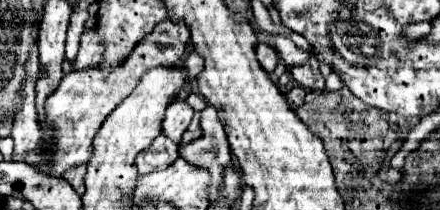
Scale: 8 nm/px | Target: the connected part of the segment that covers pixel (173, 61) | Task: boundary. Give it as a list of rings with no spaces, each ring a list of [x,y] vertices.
[[[166,19],[154,29],[154,33],[150,33],[150,37],[144,37],[134,47],[130,57],[126,57],[126,61],[122,61],[122,65],[118,65],[118,69],[108,71],[108,69],[102,69],[102,65],[98,65],[94,69],[66,73],[64,79],[60,81],[58,89],[46,99],[46,119],[56,121],[54,147],[52,147],[52,151],[56,151],[56,153],[52,153],[50,163],[42,163],[40,151],[34,149],[26,155],[26,163],[30,163],[38,171],[42,171],[46,175],[54,175],[54,177],[60,177],[70,167],[88,163],[90,153],[94,151],[92,139],[98,133],[100,125],[106,121],[106,117],[134,91],[140,77],[148,69],[180,65],[180,59],[184,55],[188,41],[190,41],[190,37],[188,37],[186,25],[172,23],[170,19]]]

